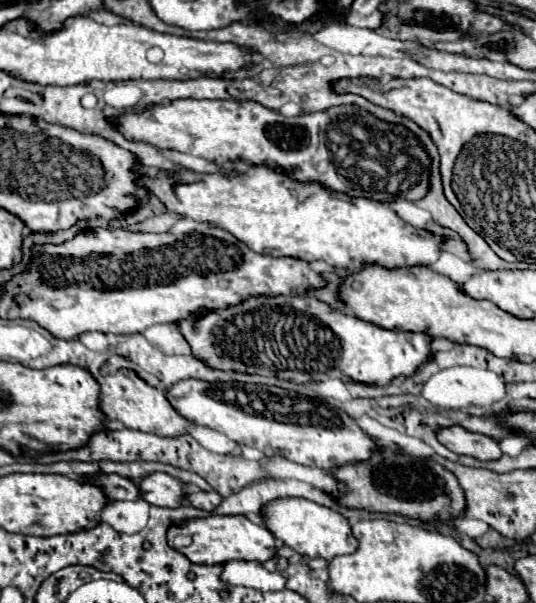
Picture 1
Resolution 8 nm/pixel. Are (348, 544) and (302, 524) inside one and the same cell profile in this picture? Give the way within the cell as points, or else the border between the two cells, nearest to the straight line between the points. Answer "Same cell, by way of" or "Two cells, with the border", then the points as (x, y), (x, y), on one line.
Same cell, by way of (326, 536)

